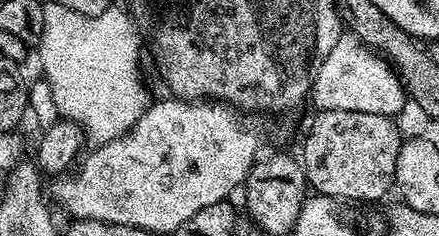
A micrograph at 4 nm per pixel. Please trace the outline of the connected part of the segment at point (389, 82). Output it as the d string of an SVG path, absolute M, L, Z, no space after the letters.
M341 34L338 42L334 42L334 50L330 50L322 66L318 66L318 74L312 83L310 104L313 104L313 109L322 112L354 110L362 114L396 118L406 105L406 93L395 68L379 52L373 52L361 44L354 35Z

